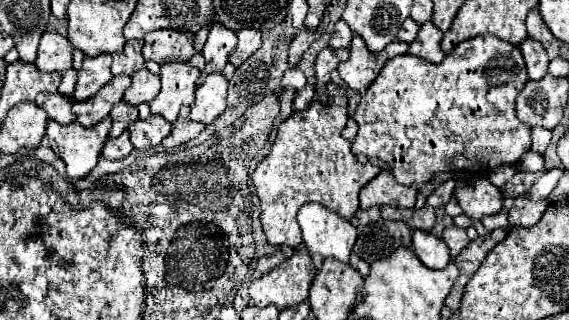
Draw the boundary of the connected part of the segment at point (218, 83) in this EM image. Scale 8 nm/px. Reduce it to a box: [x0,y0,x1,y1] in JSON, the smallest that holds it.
[191,72,227,124]

